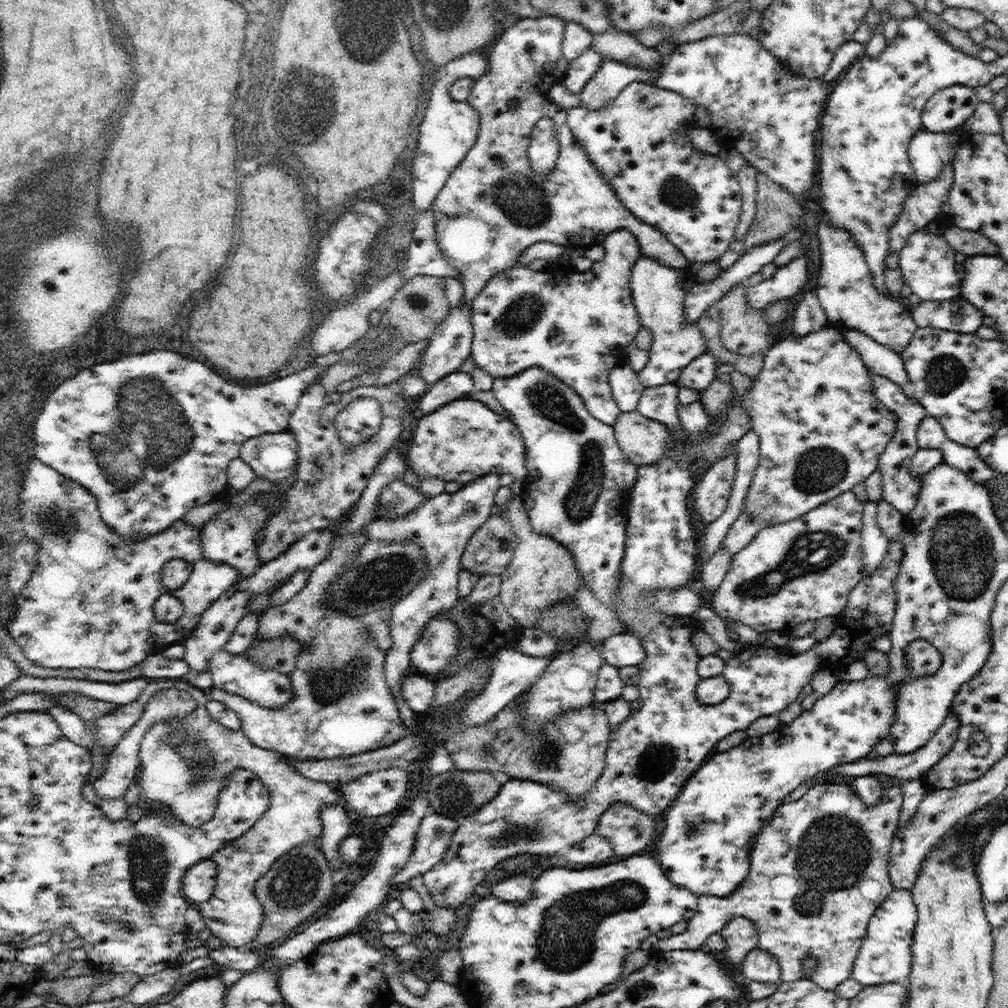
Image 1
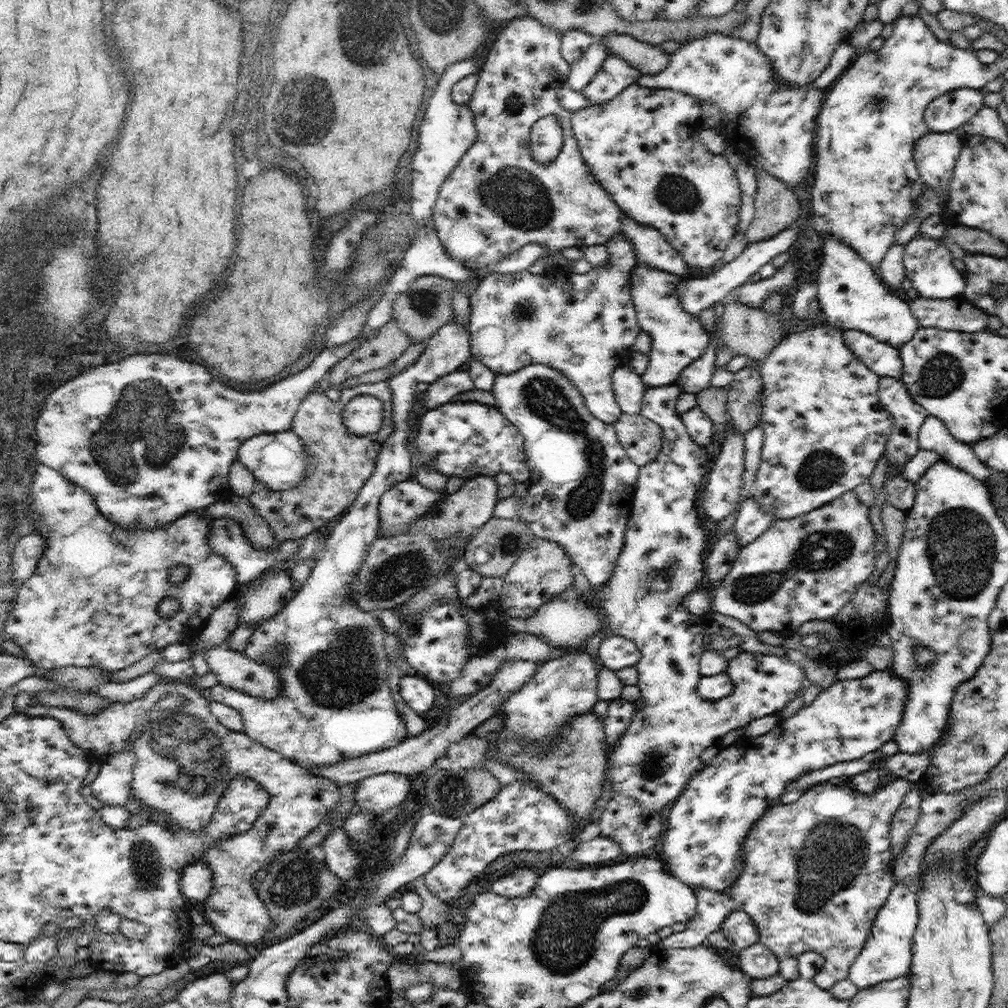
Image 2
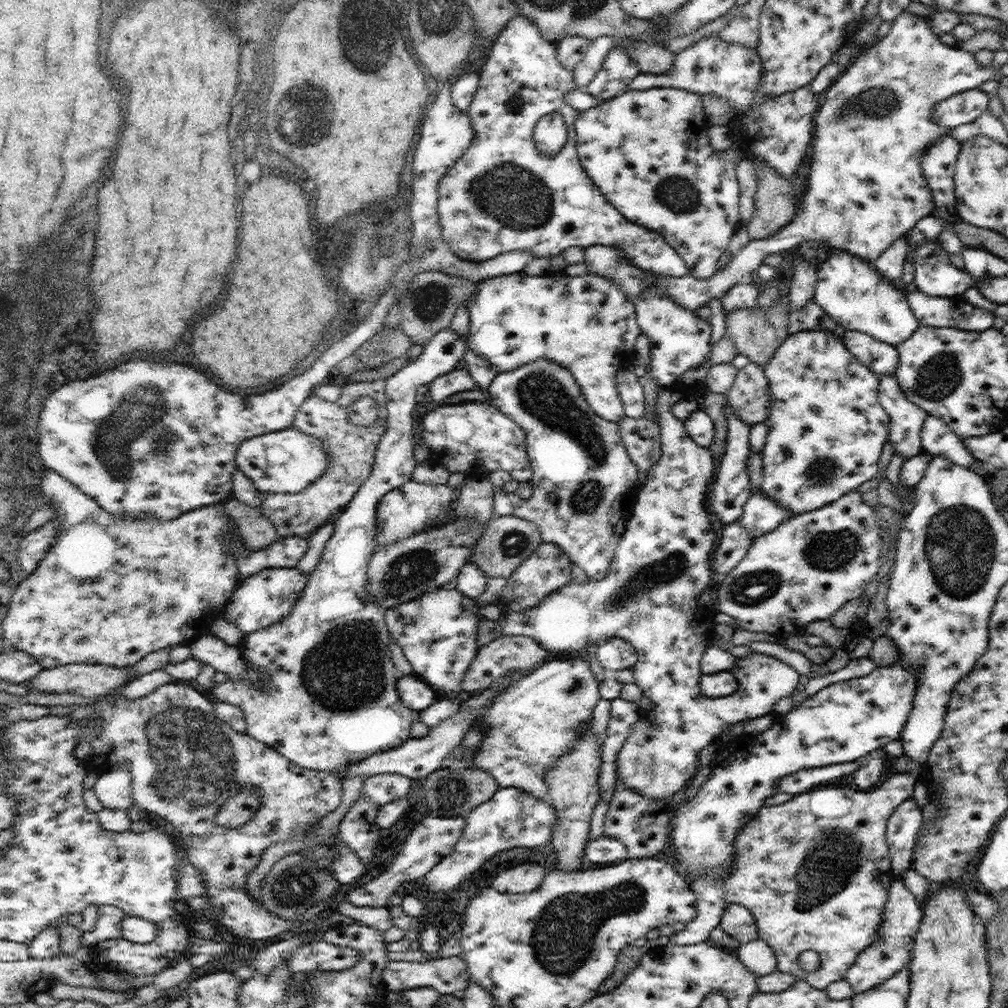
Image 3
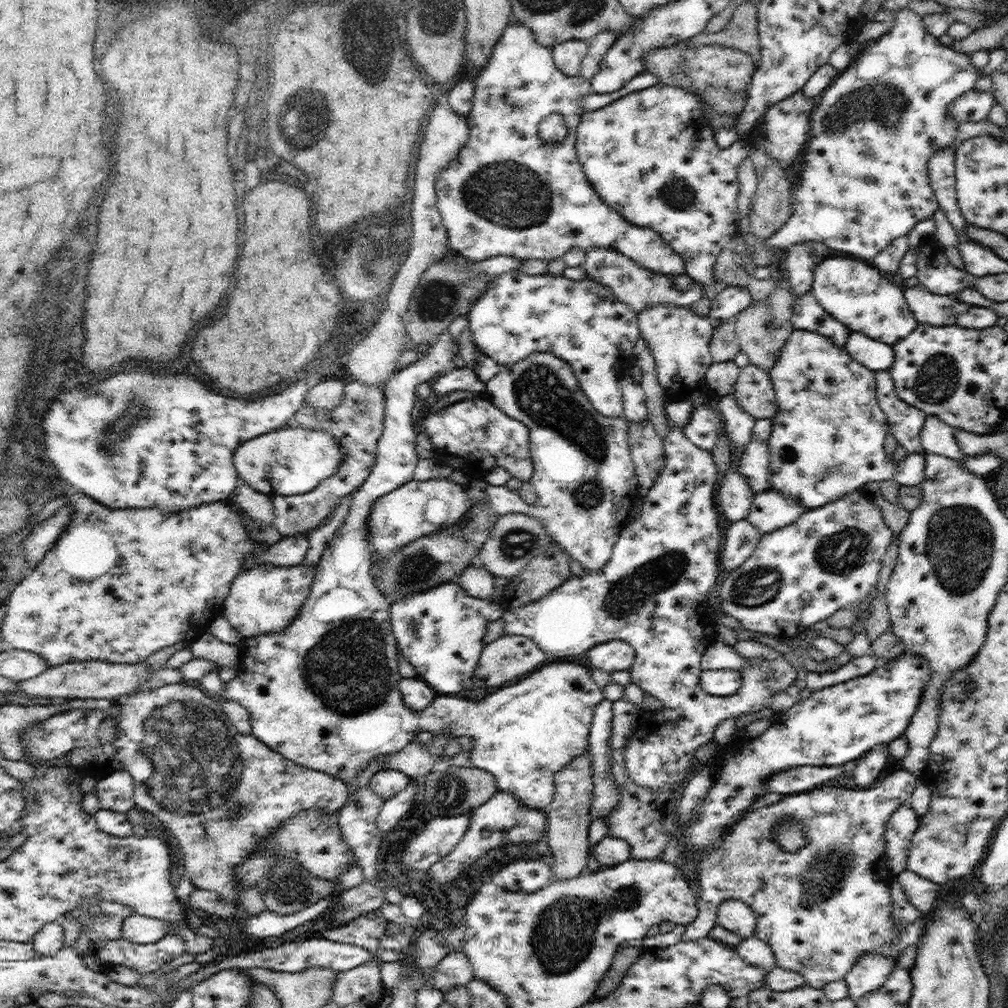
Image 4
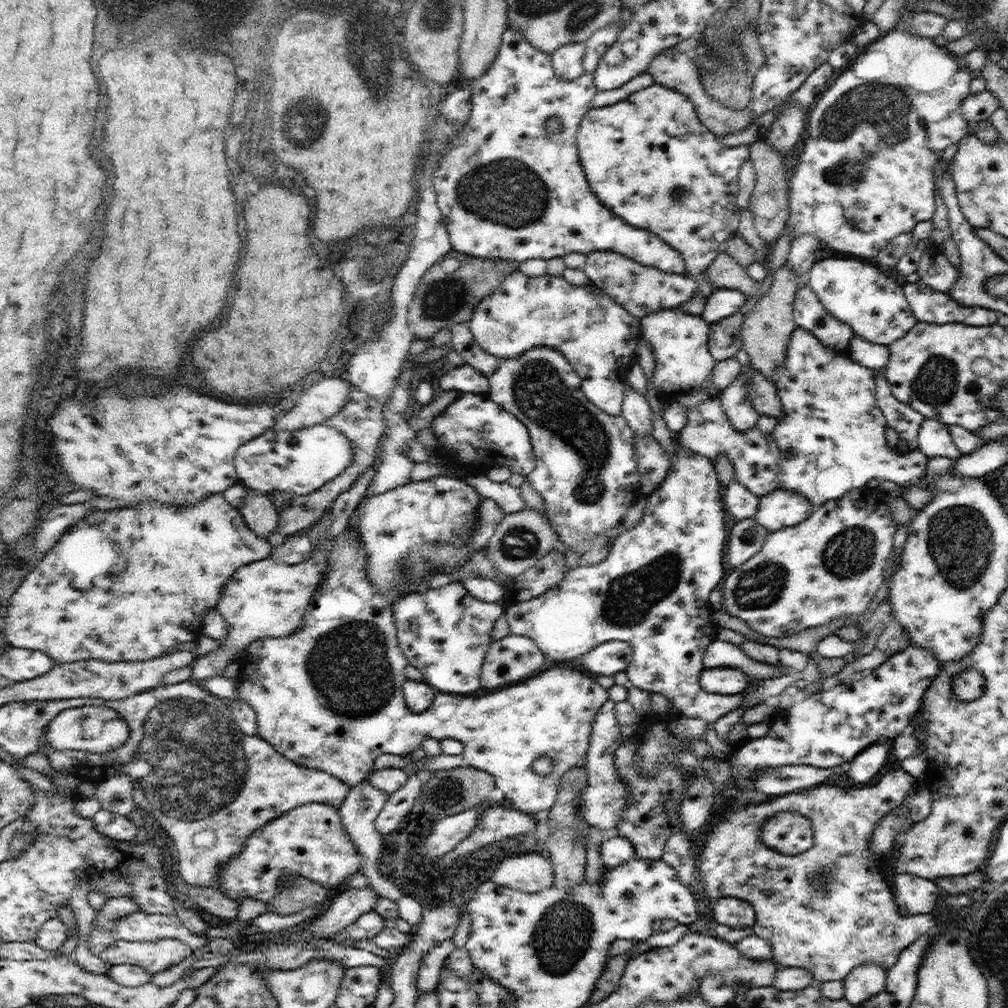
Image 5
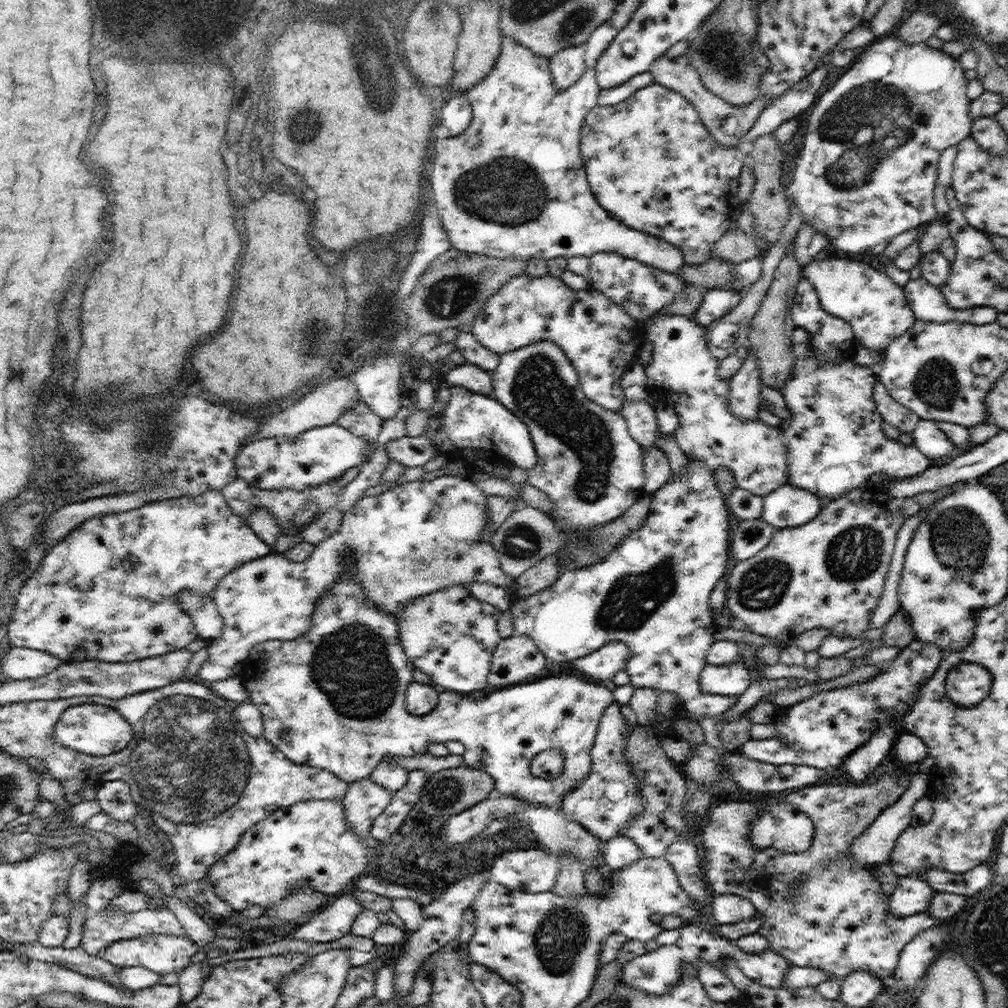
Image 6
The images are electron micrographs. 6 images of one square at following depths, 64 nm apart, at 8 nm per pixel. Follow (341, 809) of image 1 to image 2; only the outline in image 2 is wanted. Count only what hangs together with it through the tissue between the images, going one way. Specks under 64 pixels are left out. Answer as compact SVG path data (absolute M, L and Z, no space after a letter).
M339 814L337 818L333 818L329 834L321 842L321 850L323 850L323 856L325 856L323 862L327 864L327 868L335 876L339 876L341 882L345 882L347 878L351 878L357 872L359 864L361 864L361 858L357 858L359 852L355 852L355 850L349 848L351 840L349 840L349 836L343 830L345 820L347 820L345 814Z

